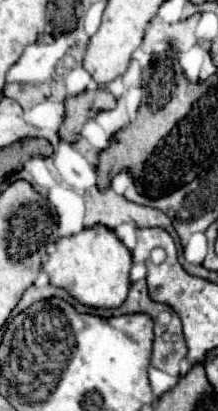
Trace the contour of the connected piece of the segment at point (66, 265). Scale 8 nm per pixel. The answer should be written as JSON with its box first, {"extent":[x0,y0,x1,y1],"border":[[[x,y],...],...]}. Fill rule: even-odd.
{"extent":[43,225,131,309],"border":[[[103,225],[93,229],[83,229],[77,235],[63,237],[53,245],[49,259],[43,269],[51,281],[51,285],[65,289],[71,297],[75,297],[81,305],[93,309],[115,309],[119,307],[129,293],[129,269],[131,269],[131,253],[127,247]]]}

